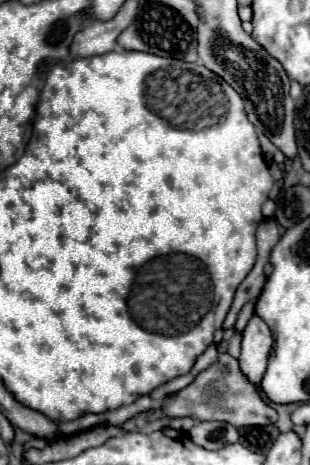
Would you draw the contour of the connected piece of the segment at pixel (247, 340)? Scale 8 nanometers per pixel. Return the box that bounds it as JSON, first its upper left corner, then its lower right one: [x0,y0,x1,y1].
[238,315,274,385]

